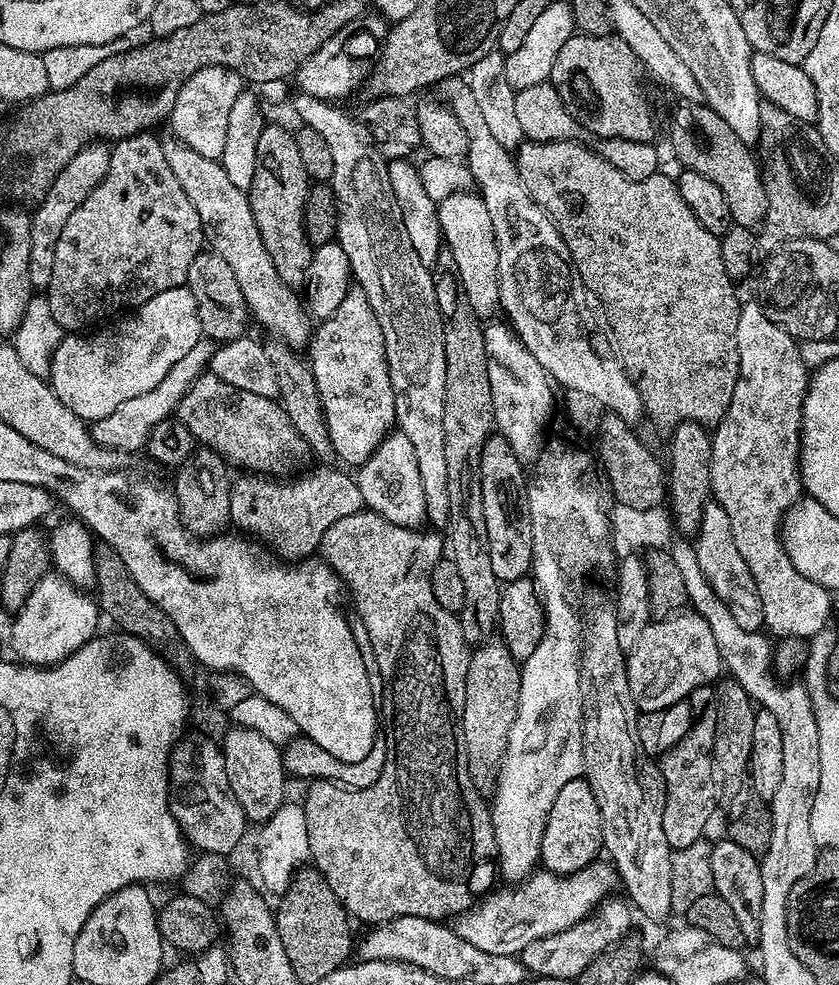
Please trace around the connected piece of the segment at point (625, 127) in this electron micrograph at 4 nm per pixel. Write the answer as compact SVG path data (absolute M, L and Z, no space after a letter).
M573 34L558 50L550 82L558 90L564 109L584 127L585 133L596 138L622 138L630 142L653 143L656 120L652 108L640 89L642 69L634 50L621 36L586 36Z

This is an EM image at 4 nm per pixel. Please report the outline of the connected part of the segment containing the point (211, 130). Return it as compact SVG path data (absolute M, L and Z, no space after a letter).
M229 68L198 70L184 83L182 90L178 90L178 98L170 117L171 135L190 146L190 150L198 150L198 154L203 154L205 158L219 160L225 145L226 122L229 121L230 110L234 100L245 88L245 81Z

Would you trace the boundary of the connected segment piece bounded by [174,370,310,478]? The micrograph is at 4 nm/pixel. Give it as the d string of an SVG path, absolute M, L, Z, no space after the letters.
M211 370L192 383L174 416L190 430L196 442L215 451L229 465L245 464L248 467L245 469L260 474L291 477L305 467L304 455L307 457L310 452L302 434L294 430L294 422L290 422L286 410L273 397L238 390L238 386L219 380Z

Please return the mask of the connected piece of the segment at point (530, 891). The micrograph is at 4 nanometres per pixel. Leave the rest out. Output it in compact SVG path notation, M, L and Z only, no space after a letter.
M604 858L593 860L570 876L537 870L527 880L483 897L470 911L455 917L454 927L470 946L478 946L478 950L486 950L486 954L519 956L530 942L570 930L570 926L582 922L582 918L615 893L612 891L617 890L620 883L616 867Z

